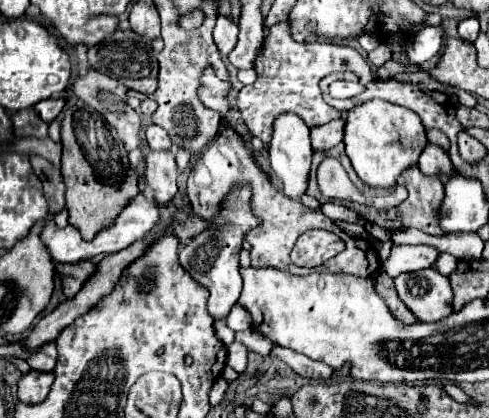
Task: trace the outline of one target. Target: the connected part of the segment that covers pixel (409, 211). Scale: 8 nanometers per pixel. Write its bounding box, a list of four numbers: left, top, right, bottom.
[367,167,443,235]

